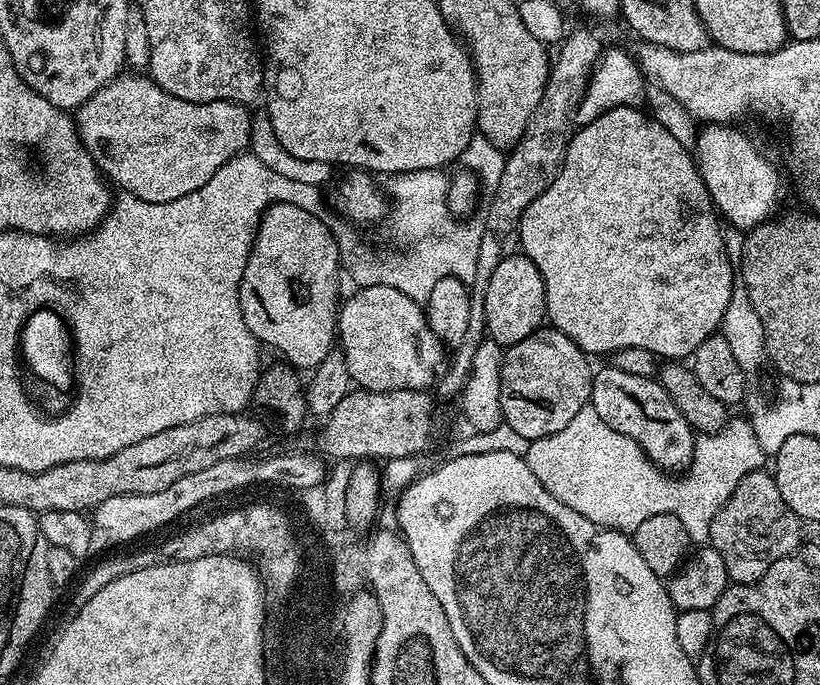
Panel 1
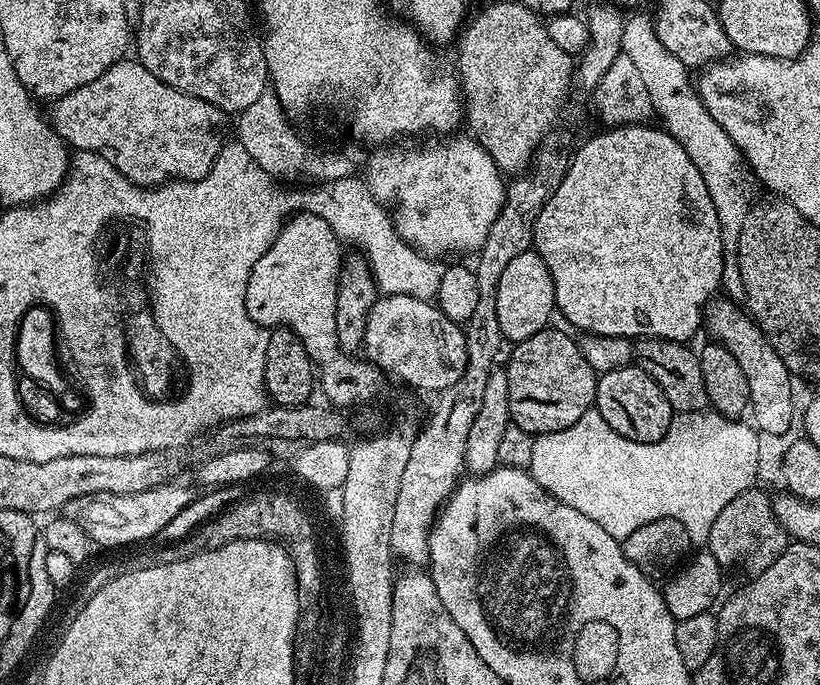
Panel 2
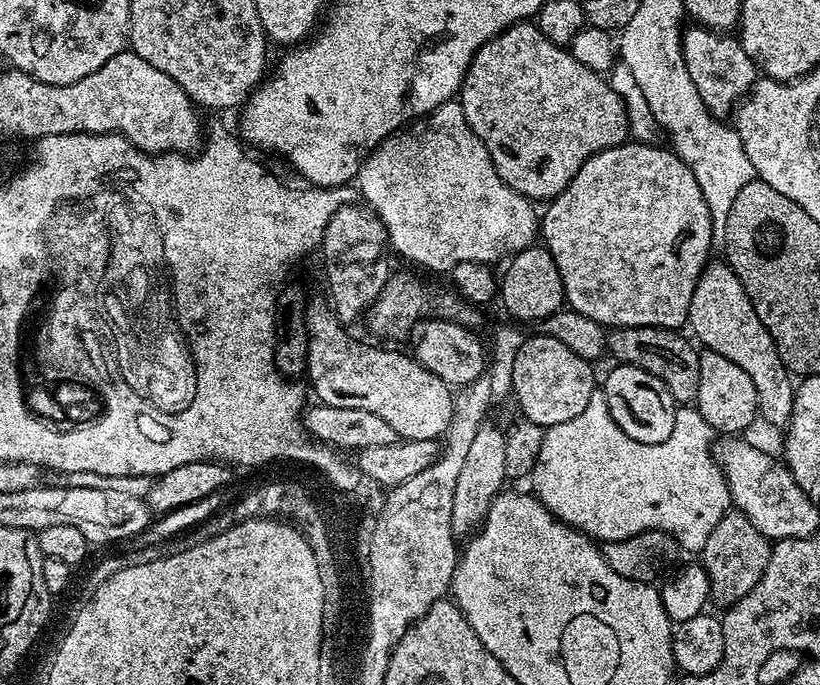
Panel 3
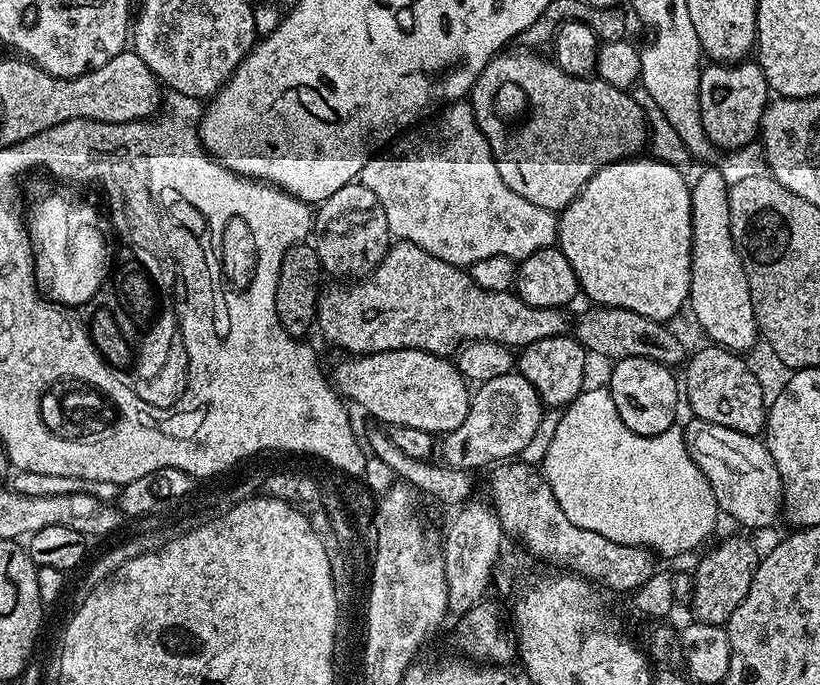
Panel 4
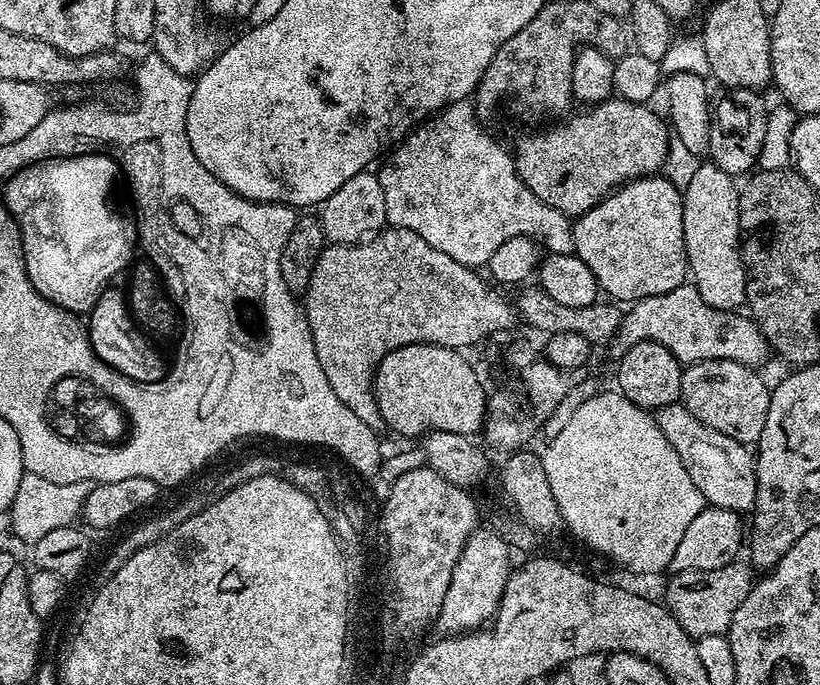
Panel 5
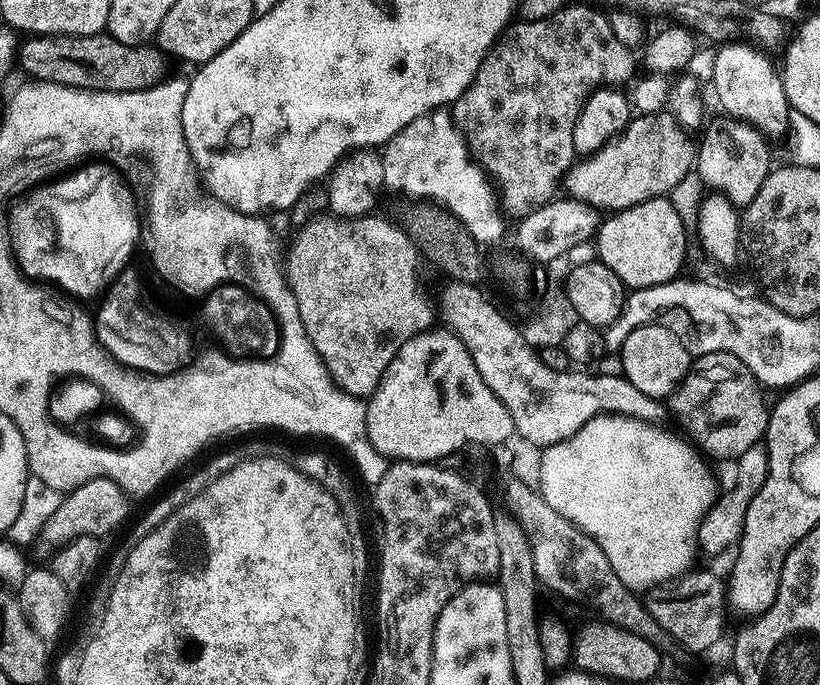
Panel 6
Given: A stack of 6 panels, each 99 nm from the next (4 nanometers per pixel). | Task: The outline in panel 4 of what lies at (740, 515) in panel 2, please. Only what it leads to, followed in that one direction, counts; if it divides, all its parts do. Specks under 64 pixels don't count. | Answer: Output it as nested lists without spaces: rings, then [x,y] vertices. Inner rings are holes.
[[[728,536],[721,542],[717,548],[712,548],[700,561],[696,564],[696,572],[691,573],[692,578],[692,594],[690,597],[690,605],[692,604],[692,612],[697,621],[702,624],[718,624],[727,625],[730,614],[734,614],[734,610],[738,610],[738,606],[742,602],[742,598],[746,598],[746,594],[752,585],[752,579],[756,573],[756,567],[762,559],[761,553],[756,553],[756,548],[748,540],[743,540],[740,536]]]

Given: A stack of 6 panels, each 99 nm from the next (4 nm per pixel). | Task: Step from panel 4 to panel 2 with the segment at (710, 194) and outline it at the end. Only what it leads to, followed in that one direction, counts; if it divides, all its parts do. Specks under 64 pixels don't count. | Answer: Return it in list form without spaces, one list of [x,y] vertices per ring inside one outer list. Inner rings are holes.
[[[714,298],[709,301],[705,308],[704,314],[704,328],[709,332],[709,336],[715,343],[720,343],[724,348],[730,350],[734,354],[734,358],[738,359],[739,365],[742,366],[742,374],[746,376],[747,386],[750,389],[749,413],[753,425],[761,432],[776,435],[789,435],[790,428],[794,422],[794,414],[796,406],[794,404],[794,390],[792,383],[794,378],[782,362],[782,358],[778,357],[777,351],[770,346],[770,342],[765,338],[765,334],[757,325],[755,321],[732,299]]]

